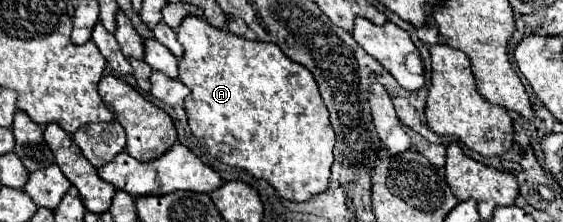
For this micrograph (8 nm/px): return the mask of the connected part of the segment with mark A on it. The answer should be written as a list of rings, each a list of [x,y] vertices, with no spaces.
[[[187,16],[181,22],[177,40],[185,48],[185,54],[179,60],[179,80],[191,90],[185,98],[189,128],[209,154],[223,164],[241,168],[251,176],[265,180],[285,200],[307,202],[325,192],[333,164],[335,132],[311,72],[289,60],[279,46],[271,42],[245,40],[213,28],[207,20],[197,16]]]

